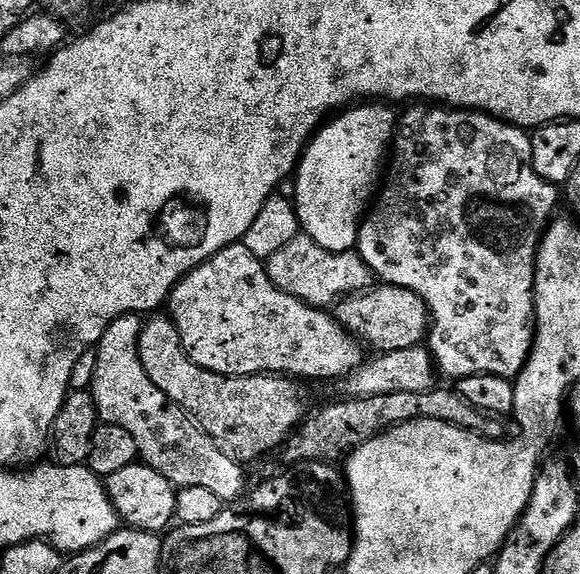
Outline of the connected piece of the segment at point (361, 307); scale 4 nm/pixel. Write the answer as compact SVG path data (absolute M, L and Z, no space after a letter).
M385 283L377 287L371 287L365 293L353 293L351 297L344 297L336 306L338 322L342 324L351 337L357 339L363 346L378 349L379 354L391 353L392 351L404 351L404 347L416 347L427 340L430 327L430 310L426 308L424 299L416 295L416 291L396 287Z

